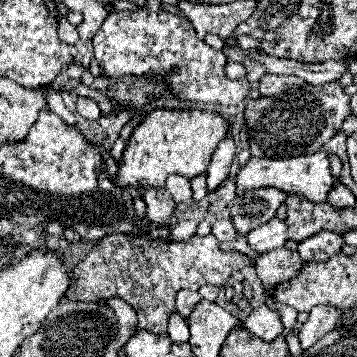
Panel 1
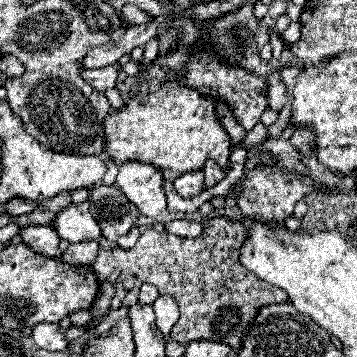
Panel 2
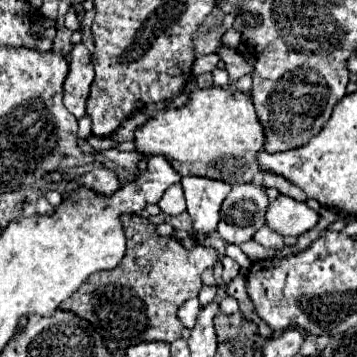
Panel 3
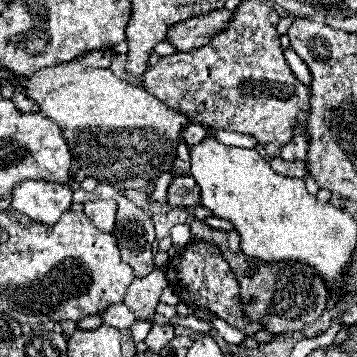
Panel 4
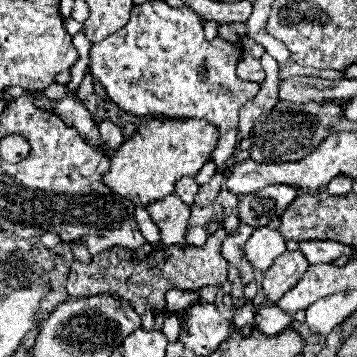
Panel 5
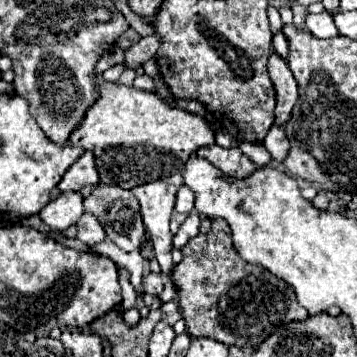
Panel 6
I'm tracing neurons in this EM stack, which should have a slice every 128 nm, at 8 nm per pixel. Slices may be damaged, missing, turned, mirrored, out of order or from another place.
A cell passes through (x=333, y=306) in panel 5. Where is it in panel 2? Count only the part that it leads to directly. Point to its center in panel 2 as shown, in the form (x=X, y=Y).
(x=45, y=336)

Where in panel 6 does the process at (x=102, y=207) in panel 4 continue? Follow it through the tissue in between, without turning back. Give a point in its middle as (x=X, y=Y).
(x=89, y=232)

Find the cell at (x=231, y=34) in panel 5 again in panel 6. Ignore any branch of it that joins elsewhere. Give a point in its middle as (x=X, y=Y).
(x=53, y=25)

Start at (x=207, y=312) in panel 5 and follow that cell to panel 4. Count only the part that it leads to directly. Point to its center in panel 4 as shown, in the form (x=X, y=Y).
(x=160, y=335)

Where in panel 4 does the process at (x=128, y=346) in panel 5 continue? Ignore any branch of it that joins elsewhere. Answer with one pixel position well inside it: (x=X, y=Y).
(x=204, y=354)

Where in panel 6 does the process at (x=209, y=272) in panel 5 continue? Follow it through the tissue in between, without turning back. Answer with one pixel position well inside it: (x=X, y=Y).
(x=239, y=304)

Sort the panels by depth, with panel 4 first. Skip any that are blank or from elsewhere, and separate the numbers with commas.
4, 6, 3, 2, 1, 5

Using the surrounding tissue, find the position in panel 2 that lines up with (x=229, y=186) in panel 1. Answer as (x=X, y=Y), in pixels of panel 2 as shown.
(x=127, y=186)

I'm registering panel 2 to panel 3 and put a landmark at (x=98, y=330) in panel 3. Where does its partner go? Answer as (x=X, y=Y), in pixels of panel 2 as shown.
(x=258, y=330)

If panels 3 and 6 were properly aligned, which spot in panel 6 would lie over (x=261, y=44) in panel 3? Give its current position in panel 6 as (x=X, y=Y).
(x=95, y=44)

